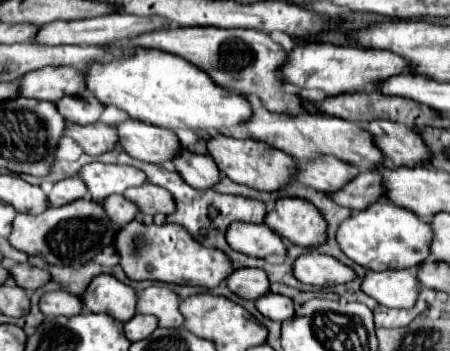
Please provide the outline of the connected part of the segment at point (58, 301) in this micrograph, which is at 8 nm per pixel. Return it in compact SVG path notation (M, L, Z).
M47 292L39 300L39 310L47 316L73 316L81 312L81 300L69 292Z

